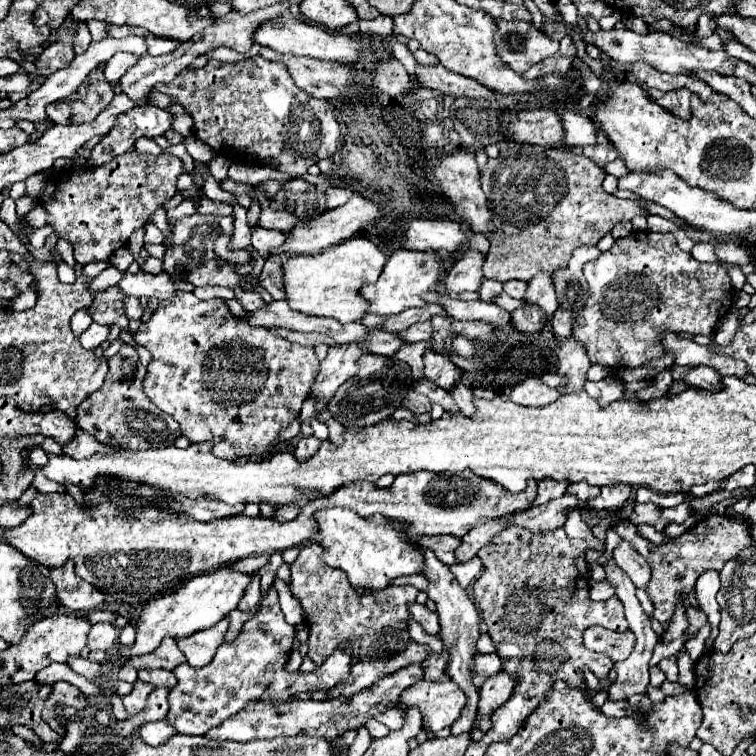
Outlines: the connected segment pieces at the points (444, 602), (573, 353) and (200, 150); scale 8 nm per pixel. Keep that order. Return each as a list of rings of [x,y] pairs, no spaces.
[[[421,548],[421,550],[425,550],[425,574],[423,576],[429,580],[427,596],[437,606],[437,614],[439,614],[439,620],[441,620],[439,622],[441,624],[441,640],[451,650],[451,660],[449,660],[447,674],[467,694],[467,706],[463,708],[459,720],[451,726],[451,734],[453,736],[459,736],[463,732],[471,732],[473,726],[475,726],[475,718],[477,718],[477,702],[479,702],[479,696],[477,696],[477,688],[471,682],[469,664],[473,662],[475,644],[477,644],[477,638],[479,638],[479,614],[477,614],[475,604],[467,598],[465,588],[461,588],[459,582],[455,580],[455,576],[451,574],[451,570],[443,562],[437,560],[437,556],[433,554],[433,550],[427,550],[427,548]]]
[[[569,336],[559,344],[557,356],[559,356],[559,372],[569,378],[567,388],[573,392],[581,392],[583,382],[587,380],[585,374],[591,366],[589,356],[585,354],[585,348],[579,342],[575,342],[573,336]]]
[[[195,135],[184,139],[184,145],[195,161],[209,163],[215,154],[215,151],[209,145],[201,142]]]

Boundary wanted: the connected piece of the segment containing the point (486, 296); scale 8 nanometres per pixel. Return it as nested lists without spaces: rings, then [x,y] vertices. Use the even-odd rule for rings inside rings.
[[[483,280],[483,286],[481,286],[481,290],[479,290],[481,300],[493,302],[493,298],[501,294],[501,286],[503,286],[501,282],[495,282],[495,280]]]

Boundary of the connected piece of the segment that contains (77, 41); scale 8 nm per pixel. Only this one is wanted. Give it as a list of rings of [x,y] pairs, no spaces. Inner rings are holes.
[[[79,22],[77,30],[75,30],[75,38],[73,38],[73,50],[75,50],[77,54],[81,54],[81,52],[85,52],[85,50],[89,48],[89,42],[91,42],[89,28],[87,28],[85,22],[83,22],[83,24]]]

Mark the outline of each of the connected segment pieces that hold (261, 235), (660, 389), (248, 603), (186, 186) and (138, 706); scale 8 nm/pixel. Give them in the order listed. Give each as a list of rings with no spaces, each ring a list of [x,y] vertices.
[[[259,226],[251,232],[251,244],[263,258],[269,258],[269,250],[267,248],[279,248],[283,242],[285,242],[285,234],[283,232],[265,230],[265,228],[259,228]]]
[[[667,368],[656,375],[651,386],[635,392],[634,396],[640,401],[662,398],[673,382],[672,368]]]
[[[253,572],[253,582],[249,582],[249,590],[245,590],[241,602],[239,602],[239,608],[241,610],[251,610],[257,606],[261,598],[261,590],[259,590],[259,574]]]
[[[181,174],[181,178],[177,178],[177,188],[183,190],[187,194],[187,198],[197,192],[197,188],[193,186],[193,176],[191,174]]]
[[[137,680],[137,682],[133,684],[133,690],[131,690],[127,696],[123,696],[125,710],[127,710],[129,714],[137,714],[137,712],[141,712],[141,710],[145,708],[145,704],[147,704],[147,696],[151,694],[153,688],[155,688],[153,684],[145,684],[145,682]]]

